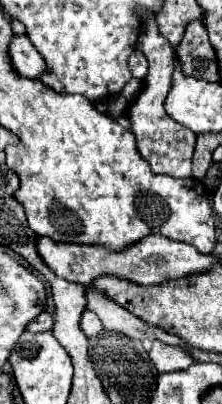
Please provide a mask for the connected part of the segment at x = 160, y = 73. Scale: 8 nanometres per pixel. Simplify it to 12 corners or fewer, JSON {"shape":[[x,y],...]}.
{"shape":[[154,18],[137,48],[149,62],[129,108],[155,174],[191,176],[197,136],[165,112],[175,50]]}

